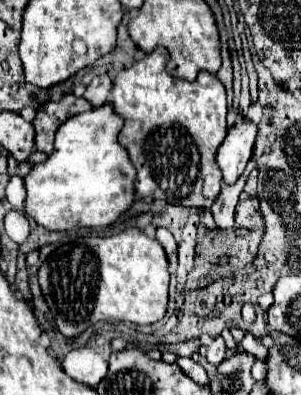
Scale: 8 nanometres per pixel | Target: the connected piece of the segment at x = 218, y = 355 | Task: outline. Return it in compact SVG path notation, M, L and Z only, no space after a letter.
M216 337L214 343L208 347L208 355L206 359L212 363L212 365L220 365L226 357L226 345L224 345L224 339L222 337Z

